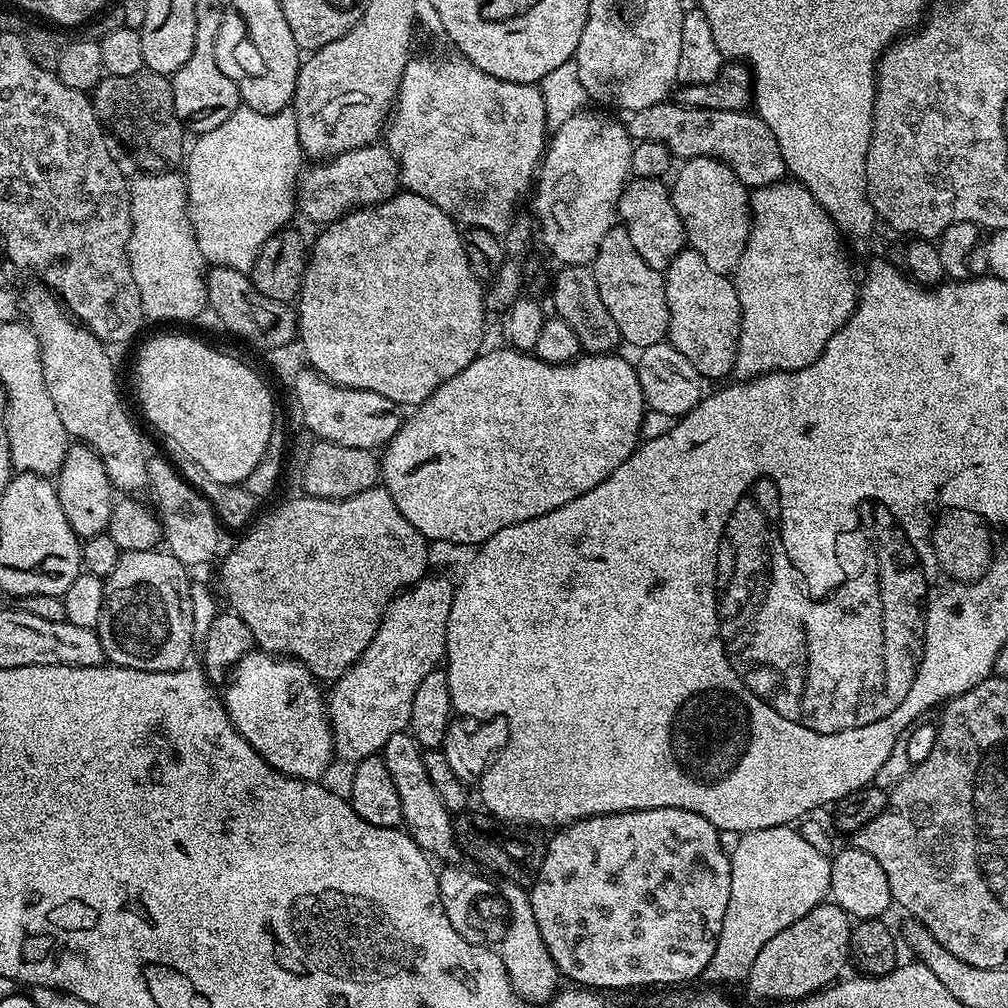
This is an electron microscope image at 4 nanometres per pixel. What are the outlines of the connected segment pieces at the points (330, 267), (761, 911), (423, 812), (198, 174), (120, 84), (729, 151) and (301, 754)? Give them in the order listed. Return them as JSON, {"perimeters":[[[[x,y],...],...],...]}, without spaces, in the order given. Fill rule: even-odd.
{"perimeters":[[[[407,190],[397,191],[396,195],[384,200],[381,204],[373,204],[370,208],[355,208],[334,223],[327,225],[306,256],[304,281],[298,297],[298,344],[304,347],[304,356],[308,359],[307,367],[325,376],[332,384],[343,388],[358,390],[374,390],[374,394],[382,394],[382,398],[390,398],[397,406],[415,406],[430,398],[442,382],[454,378],[470,362],[474,362],[482,351],[480,343],[484,340],[484,312],[486,313],[486,288],[480,277],[474,274],[470,262],[466,258],[464,238],[461,229],[451,215],[439,209],[434,202],[420,197]]],[[[795,827],[743,833],[738,850],[730,859],[730,902],[726,902],[726,918],[722,918],[722,934],[718,934],[714,958],[710,958],[703,975],[712,986],[747,981],[750,966],[754,966],[762,946],[830,896],[831,859],[814,850]]],[[[411,731],[394,734],[394,738],[390,738],[390,742],[386,742],[382,749],[382,758],[386,762],[386,770],[390,770],[390,778],[394,778],[394,790],[398,790],[398,798],[402,802],[403,827],[412,837],[412,841],[433,857],[455,853],[457,847],[452,833],[453,813],[448,812],[446,806],[442,806],[438,790],[434,790],[430,777],[426,775],[424,752]]],[[[241,106],[222,126],[201,132],[195,139],[196,145],[191,145],[186,156],[186,183],[188,217],[198,250],[209,265],[251,273],[258,250],[297,211],[296,182],[302,171],[302,153],[296,113],[262,114]]],[[[147,70],[125,76],[105,75],[92,89],[90,99],[100,123],[132,151],[133,158],[144,167],[141,169],[145,173],[172,170],[179,160],[181,163],[186,152],[186,129],[174,110],[169,77]]],[[[663,102],[638,109],[627,118],[626,127],[633,141],[662,142],[662,146],[670,149],[673,157],[681,161],[703,156],[720,160],[723,164],[729,164],[749,190],[781,183],[788,172],[782,146],[778,146],[778,138],[774,138],[774,130],[770,130],[770,126],[766,126],[755,111],[710,110]]],[[[253,650],[232,669],[226,687],[228,689],[223,689],[222,699],[230,722],[238,730],[238,734],[242,734],[242,738],[246,738],[246,742],[250,742],[250,746],[254,746],[254,750],[262,754],[271,768],[299,780],[321,779],[320,775],[327,770],[328,763],[334,760],[332,727],[328,721],[325,693],[305,664],[299,664],[291,658],[272,656],[269,652]]]]}

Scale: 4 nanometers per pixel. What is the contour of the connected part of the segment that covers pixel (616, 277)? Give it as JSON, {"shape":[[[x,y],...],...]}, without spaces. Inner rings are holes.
{"shape":[[[613,226],[609,230],[590,267],[594,282],[598,282],[598,294],[602,294],[602,303],[610,310],[610,318],[614,318],[614,326],[618,326],[625,345],[633,344],[633,349],[639,350],[667,341],[670,314],[663,275],[634,250],[630,234],[623,226]]]}

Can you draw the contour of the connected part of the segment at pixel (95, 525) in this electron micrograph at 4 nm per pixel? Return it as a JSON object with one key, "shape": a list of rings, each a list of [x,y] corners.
{"shape":[[[79,442],[69,443],[68,453],[59,472],[54,477],[54,483],[58,494],[58,502],[62,502],[62,514],[66,514],[66,522],[70,522],[76,536],[87,538],[107,532],[114,507],[114,489],[110,478],[106,474],[106,466],[102,466],[102,458],[98,458],[98,454],[94,449]]]}

